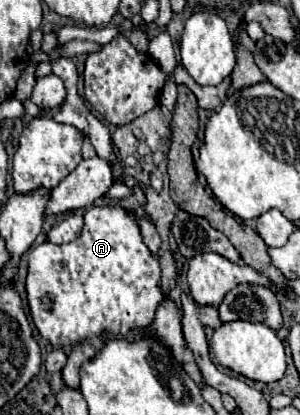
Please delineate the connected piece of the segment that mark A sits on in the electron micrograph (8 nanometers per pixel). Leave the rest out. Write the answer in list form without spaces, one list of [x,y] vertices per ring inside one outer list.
[[[93,206],[85,212],[85,226],[77,240],[69,244],[43,242],[29,250],[27,274],[27,302],[31,318],[39,334],[53,346],[67,346],[79,340],[97,338],[103,334],[131,336],[153,322],[155,308],[163,300],[159,288],[161,268],[151,250],[143,244],[137,222],[121,206]]]

